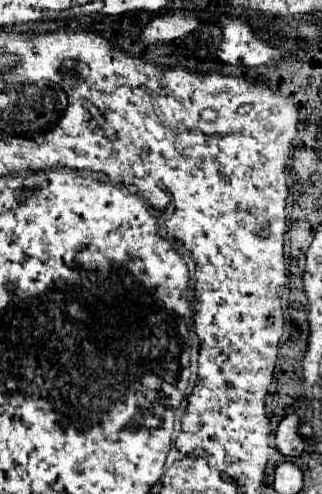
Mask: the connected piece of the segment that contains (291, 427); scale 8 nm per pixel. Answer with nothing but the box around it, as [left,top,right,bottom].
[276,415,304,457]

